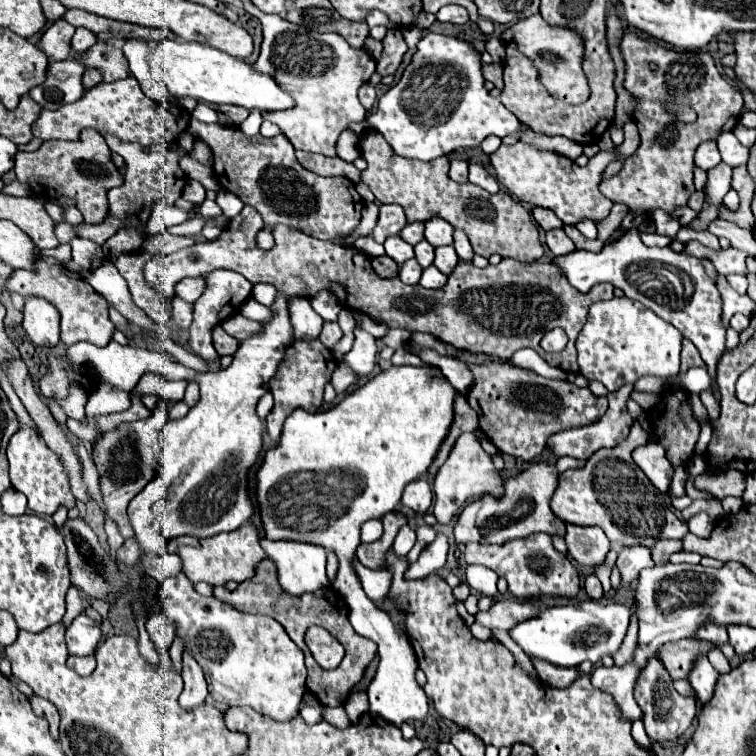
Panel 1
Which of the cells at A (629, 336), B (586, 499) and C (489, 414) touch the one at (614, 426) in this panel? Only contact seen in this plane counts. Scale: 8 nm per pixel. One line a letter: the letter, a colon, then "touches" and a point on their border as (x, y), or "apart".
A: touches (621, 386)
B: touches (614, 445)
C: touches (582, 425)

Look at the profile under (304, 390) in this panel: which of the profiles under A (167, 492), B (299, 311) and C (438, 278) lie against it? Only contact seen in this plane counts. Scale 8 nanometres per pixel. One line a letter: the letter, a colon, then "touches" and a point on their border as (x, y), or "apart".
A: touches (279, 364)
B: touches (306, 340)
C: apart

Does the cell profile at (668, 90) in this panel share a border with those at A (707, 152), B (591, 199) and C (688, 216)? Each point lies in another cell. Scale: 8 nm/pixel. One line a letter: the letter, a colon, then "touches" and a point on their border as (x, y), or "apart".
A: touches (697, 147)
B: touches (639, 138)
C: touches (678, 206)

